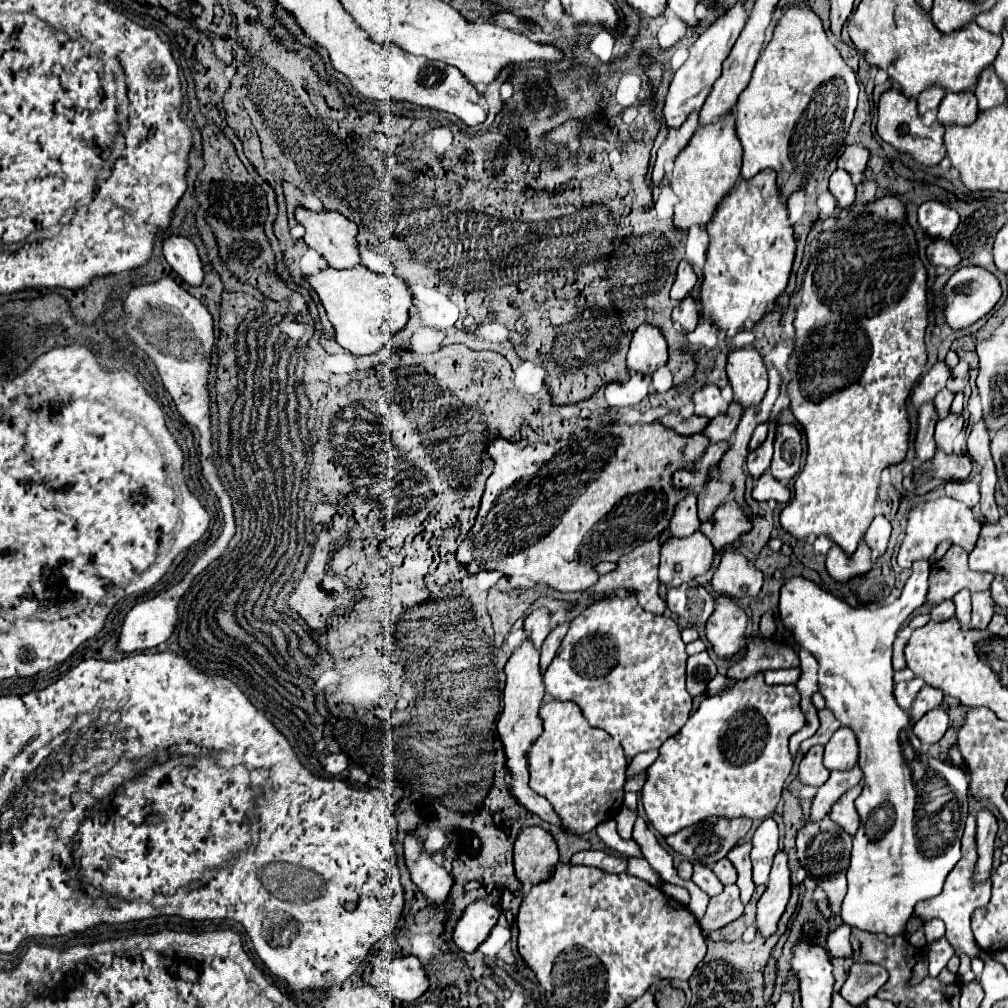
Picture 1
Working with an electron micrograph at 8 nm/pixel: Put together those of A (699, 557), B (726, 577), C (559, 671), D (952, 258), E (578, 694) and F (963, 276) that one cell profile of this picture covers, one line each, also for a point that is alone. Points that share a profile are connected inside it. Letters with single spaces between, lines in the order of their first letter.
A
B
C E
D
F

